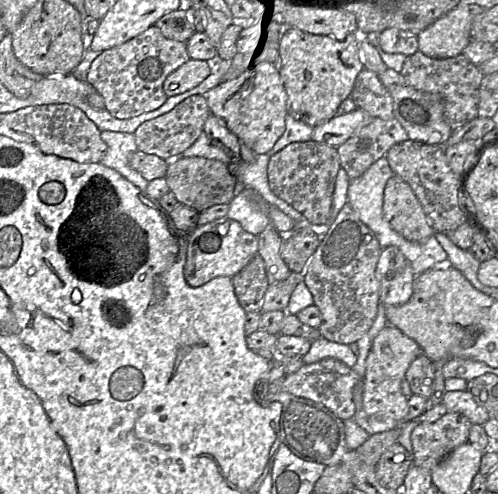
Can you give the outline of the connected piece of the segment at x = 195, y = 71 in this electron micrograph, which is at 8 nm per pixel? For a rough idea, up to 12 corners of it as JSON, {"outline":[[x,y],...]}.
{"outline":[[189,58],[166,77],[167,96],[201,83],[212,62]]}

